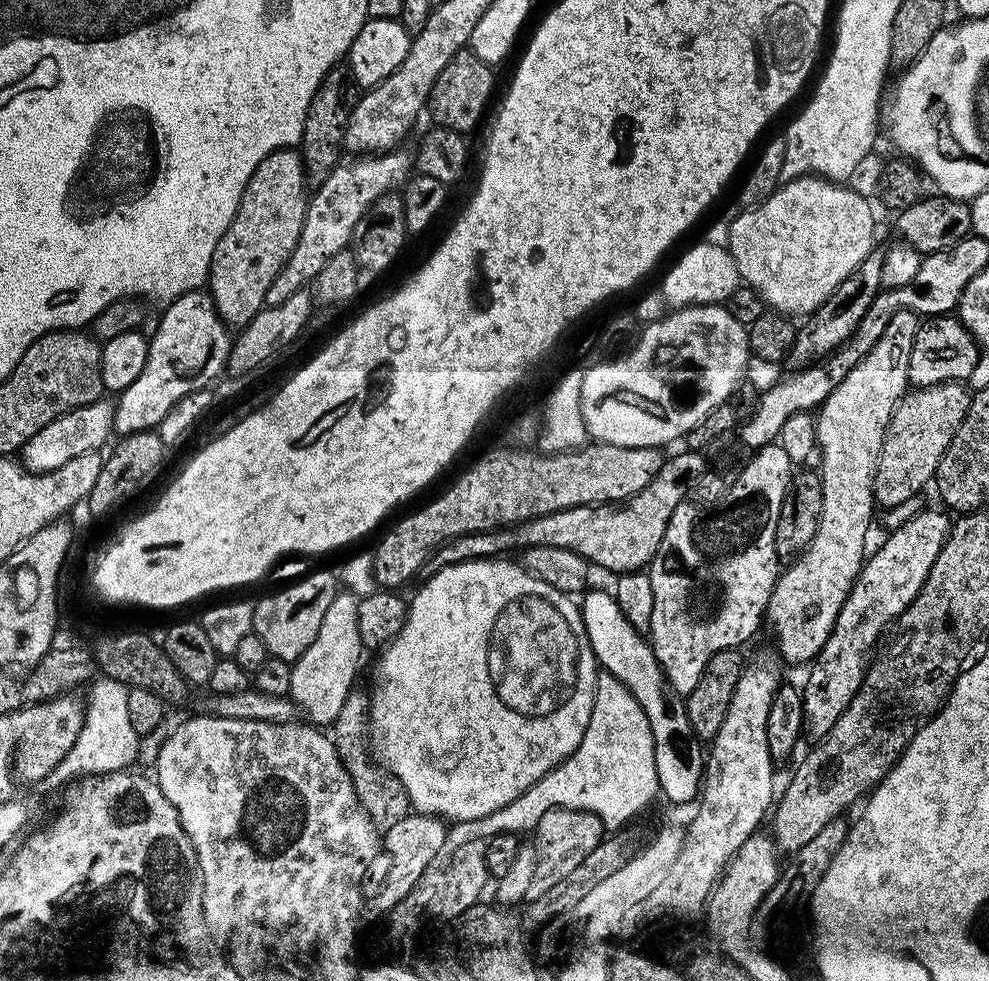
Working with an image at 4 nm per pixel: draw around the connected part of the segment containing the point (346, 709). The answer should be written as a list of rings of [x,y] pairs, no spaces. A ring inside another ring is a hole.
[[[359,690],[348,693],[346,702],[336,719],[334,731],[336,731],[336,736],[334,735],[336,753],[344,763],[344,769],[350,774],[352,785],[356,791],[356,802],[364,809],[364,813],[372,819],[373,824],[381,825],[384,816],[392,816],[393,821],[398,821],[403,816],[409,815],[409,793],[399,775],[395,771],[387,772],[382,765],[368,760],[368,740],[364,735],[370,732],[370,700],[365,693],[364,696]]]

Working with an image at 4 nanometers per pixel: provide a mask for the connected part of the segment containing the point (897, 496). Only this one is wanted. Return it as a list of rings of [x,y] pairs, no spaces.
[[[960,382],[940,384],[934,388],[922,388],[905,395],[892,414],[879,457],[880,489],[875,499],[892,508],[904,504],[924,483],[936,475],[942,454],[947,450],[956,428],[968,413],[970,395]]]

